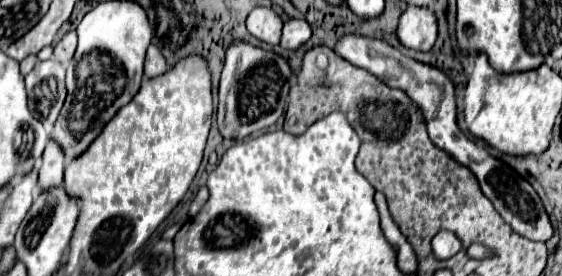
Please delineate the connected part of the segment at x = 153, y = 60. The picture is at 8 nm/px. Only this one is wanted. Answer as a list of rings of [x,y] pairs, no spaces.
[[[150,45],[148,53],[146,53],[146,63],[144,63],[144,79],[154,79],[158,75],[164,75],[166,73],[166,61],[160,53],[158,47]]]

